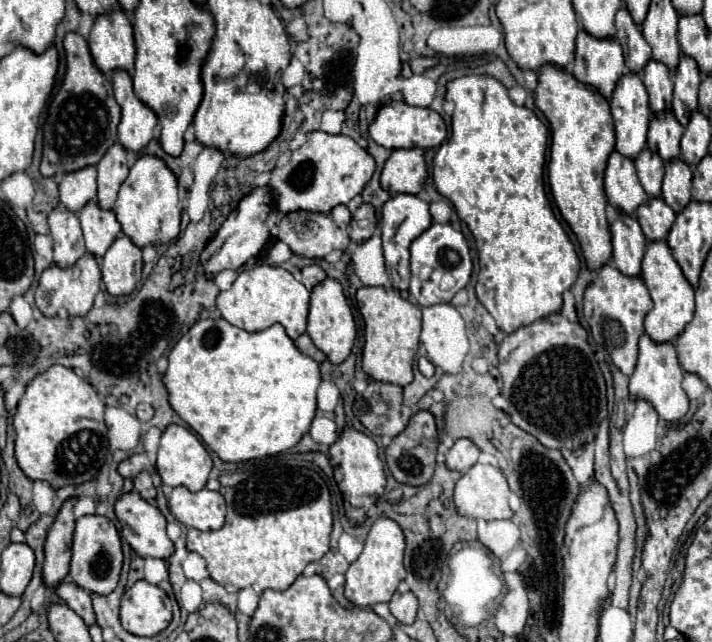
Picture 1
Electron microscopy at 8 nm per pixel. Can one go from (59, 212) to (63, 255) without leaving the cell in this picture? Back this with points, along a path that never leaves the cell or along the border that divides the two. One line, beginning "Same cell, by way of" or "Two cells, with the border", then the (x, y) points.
Same cell, by way of (61, 234)

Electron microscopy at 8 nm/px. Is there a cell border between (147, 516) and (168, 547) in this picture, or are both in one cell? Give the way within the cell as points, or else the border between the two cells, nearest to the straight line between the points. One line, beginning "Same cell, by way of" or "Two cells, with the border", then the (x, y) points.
Same cell, by way of (154, 532)

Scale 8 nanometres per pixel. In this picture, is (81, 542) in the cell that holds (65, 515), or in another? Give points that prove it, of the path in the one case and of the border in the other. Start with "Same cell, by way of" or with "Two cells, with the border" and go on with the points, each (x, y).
Two cells, with the border (68, 581), (69, 566), (71, 561), (70, 547), (72, 546), (72, 537), (75, 529), (75, 520)

